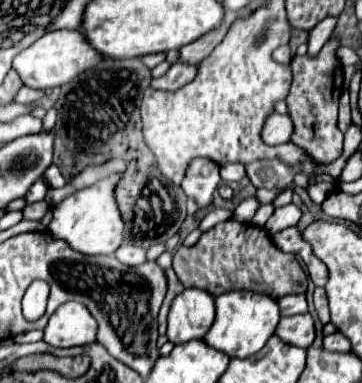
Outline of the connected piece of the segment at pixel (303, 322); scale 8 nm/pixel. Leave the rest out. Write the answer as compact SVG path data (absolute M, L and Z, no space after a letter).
M311 314L281 318L275 334L281 340L285 340L287 344L293 344L293 346L299 346L299 348L309 348L315 340L313 318L311 318Z

